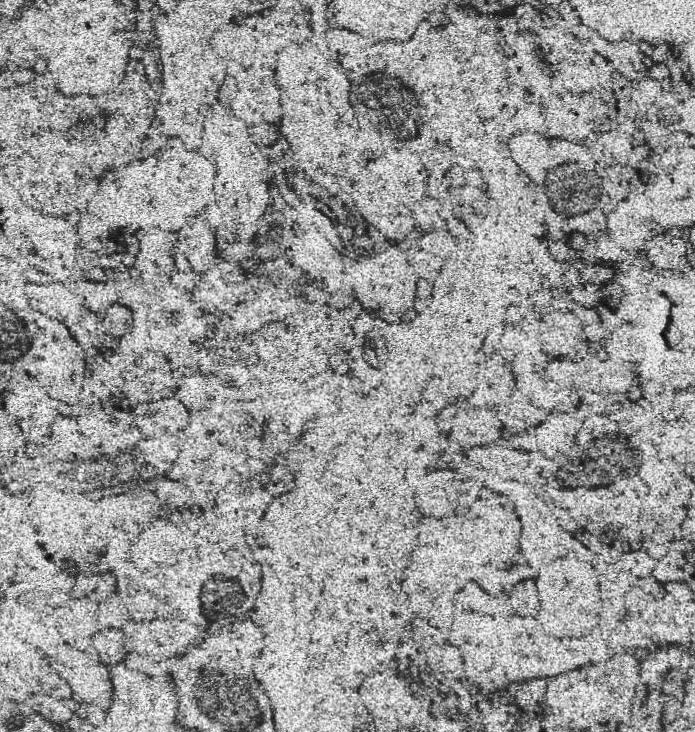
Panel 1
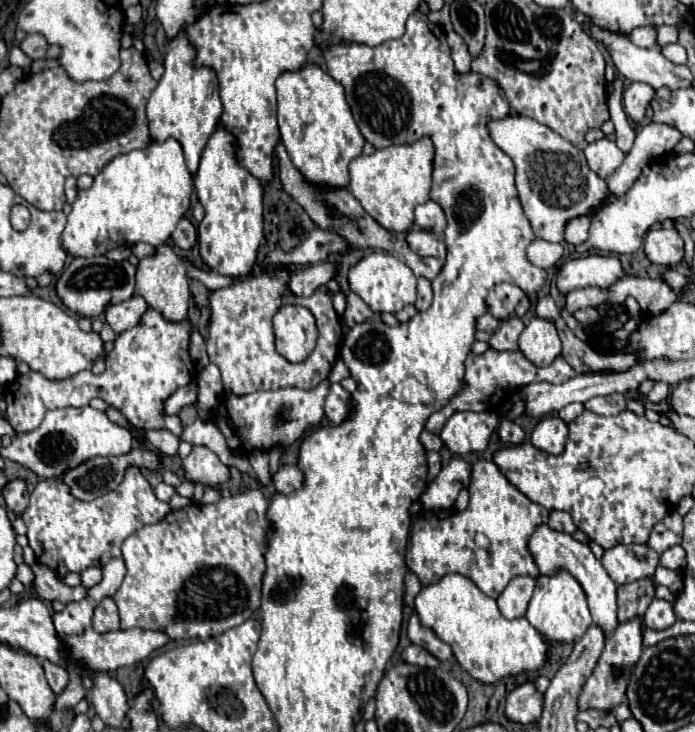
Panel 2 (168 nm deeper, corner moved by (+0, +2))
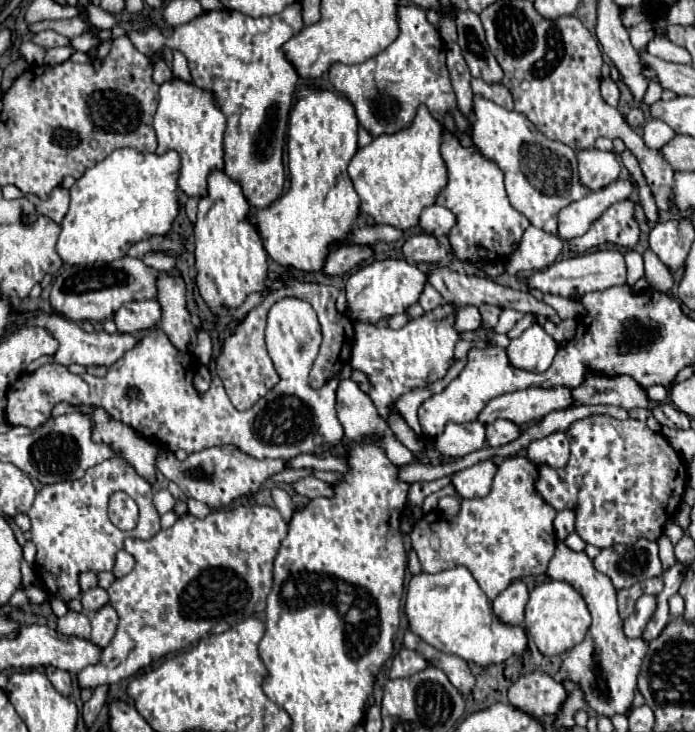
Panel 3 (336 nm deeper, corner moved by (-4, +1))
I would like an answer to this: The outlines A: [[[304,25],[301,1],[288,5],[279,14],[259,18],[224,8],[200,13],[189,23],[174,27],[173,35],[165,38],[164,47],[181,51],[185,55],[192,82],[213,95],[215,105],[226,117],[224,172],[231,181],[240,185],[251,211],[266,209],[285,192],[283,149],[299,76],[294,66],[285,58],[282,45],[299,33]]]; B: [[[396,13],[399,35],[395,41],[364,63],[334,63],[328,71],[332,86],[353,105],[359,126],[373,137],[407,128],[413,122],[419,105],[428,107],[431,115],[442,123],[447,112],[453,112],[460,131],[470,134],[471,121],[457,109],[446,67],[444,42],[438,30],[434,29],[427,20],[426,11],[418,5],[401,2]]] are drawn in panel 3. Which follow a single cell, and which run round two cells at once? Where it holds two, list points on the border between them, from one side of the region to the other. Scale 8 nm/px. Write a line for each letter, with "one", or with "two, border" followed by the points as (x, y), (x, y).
A: one
B: one

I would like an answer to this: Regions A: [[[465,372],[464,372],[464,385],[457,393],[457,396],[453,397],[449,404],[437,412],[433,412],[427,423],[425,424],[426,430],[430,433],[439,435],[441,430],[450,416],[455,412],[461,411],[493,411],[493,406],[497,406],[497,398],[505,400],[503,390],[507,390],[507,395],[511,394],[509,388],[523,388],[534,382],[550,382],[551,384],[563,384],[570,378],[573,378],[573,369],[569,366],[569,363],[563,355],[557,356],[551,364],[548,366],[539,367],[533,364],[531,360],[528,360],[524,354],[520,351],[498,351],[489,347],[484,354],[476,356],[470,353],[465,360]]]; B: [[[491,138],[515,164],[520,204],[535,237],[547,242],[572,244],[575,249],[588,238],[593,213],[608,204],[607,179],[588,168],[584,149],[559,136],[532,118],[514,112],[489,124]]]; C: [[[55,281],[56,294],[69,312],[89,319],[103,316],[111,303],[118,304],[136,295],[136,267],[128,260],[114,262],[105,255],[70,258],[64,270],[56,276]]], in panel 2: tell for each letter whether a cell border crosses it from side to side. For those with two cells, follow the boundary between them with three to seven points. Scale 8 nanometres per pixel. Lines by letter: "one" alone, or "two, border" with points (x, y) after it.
A: one
B: two, border (591, 215), (573, 217), (564, 226), (563, 240), (565, 243)
C: one

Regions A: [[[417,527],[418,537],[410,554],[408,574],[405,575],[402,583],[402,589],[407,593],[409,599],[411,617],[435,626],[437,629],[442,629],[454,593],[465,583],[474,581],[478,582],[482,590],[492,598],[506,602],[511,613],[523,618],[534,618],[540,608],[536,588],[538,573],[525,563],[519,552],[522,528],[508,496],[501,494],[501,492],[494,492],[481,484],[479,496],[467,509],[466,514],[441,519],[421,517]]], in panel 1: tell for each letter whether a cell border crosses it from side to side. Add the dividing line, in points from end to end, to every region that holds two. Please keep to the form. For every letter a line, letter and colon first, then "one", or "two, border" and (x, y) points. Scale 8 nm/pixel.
A: two, border (535, 579), (529, 578), (519, 581), (512, 588), (506, 601)

